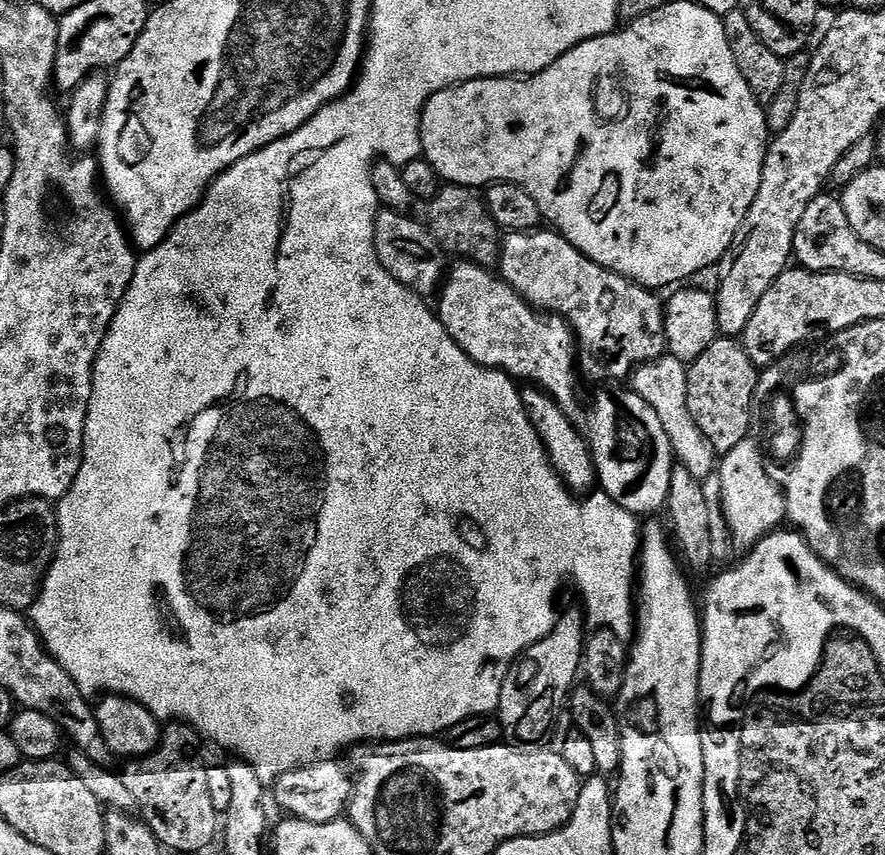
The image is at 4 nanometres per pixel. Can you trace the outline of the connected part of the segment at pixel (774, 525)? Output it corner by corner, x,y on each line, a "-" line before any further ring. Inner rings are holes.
747,436
731,445
727,449
728,455
721,457
716,471
722,483
723,514
731,531
735,553
740,556
756,548
761,538
781,527
787,517
786,497
775,479
770,478
764,466
766,458
762,446
760,448
753,438

